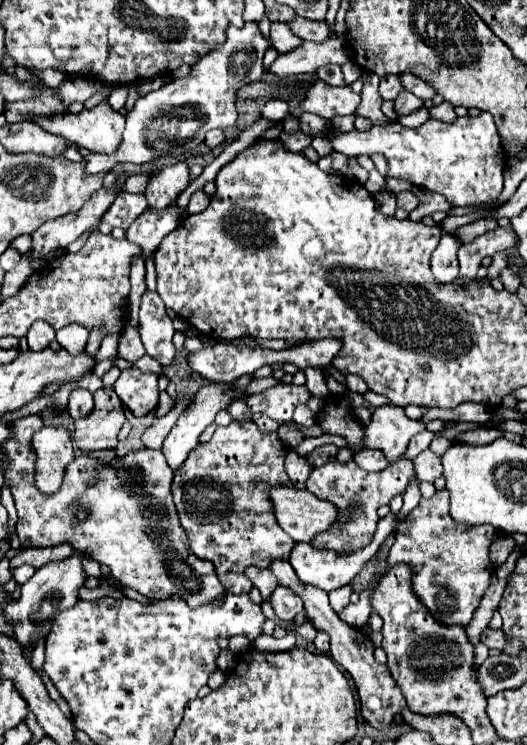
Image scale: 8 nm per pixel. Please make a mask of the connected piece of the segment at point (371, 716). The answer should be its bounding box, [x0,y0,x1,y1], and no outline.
[269,559,407,729]

